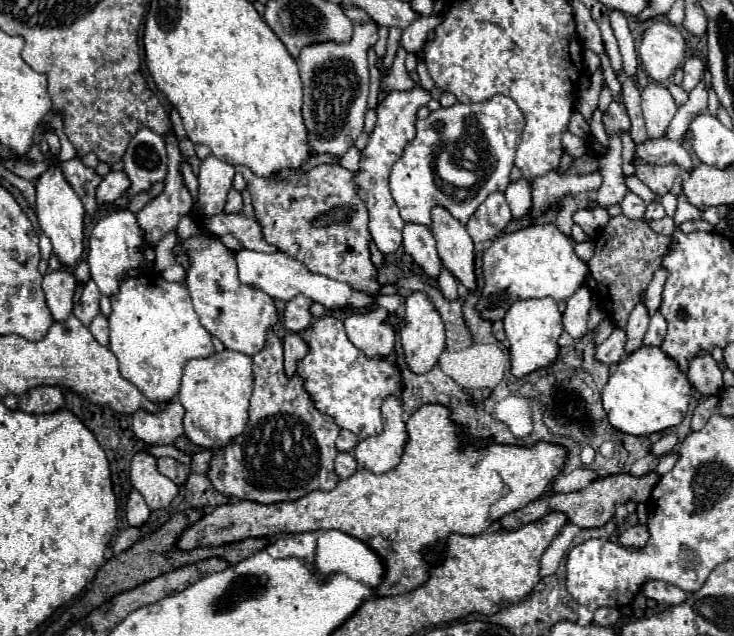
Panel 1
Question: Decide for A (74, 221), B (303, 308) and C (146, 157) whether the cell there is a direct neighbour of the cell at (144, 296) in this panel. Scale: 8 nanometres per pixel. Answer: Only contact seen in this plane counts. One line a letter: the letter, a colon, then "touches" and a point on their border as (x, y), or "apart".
A: apart
B: apart
C: apart

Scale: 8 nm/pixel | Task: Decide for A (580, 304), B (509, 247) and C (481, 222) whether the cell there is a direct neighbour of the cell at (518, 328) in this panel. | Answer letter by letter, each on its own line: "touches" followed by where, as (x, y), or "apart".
A: touches (562, 322)
B: touches (526, 299)
C: apart

